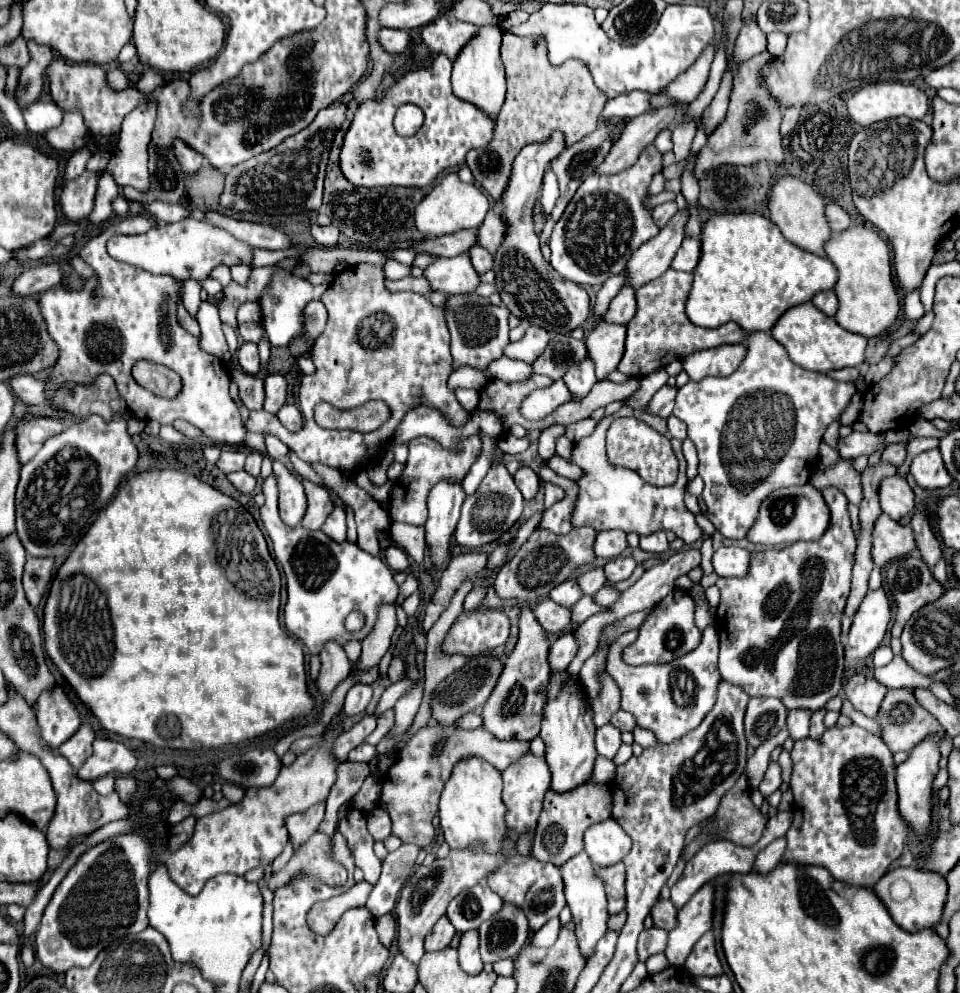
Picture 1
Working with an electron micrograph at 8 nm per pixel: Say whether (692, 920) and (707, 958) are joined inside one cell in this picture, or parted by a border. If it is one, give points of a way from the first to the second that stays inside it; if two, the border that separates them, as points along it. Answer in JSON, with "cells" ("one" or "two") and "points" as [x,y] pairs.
{"cells":"two","points":[[684,966],[688,955],[692,952],[697,941],[704,936],[704,933],[713,928]]}

